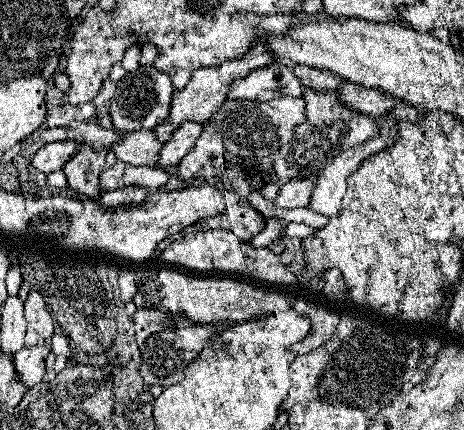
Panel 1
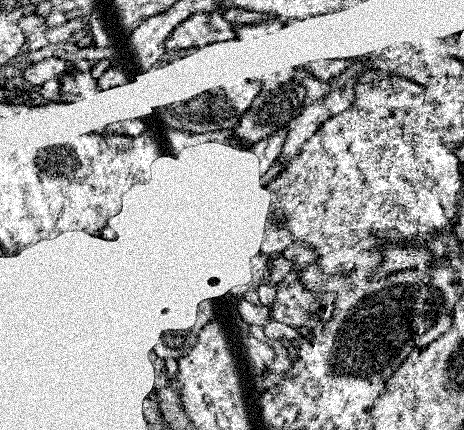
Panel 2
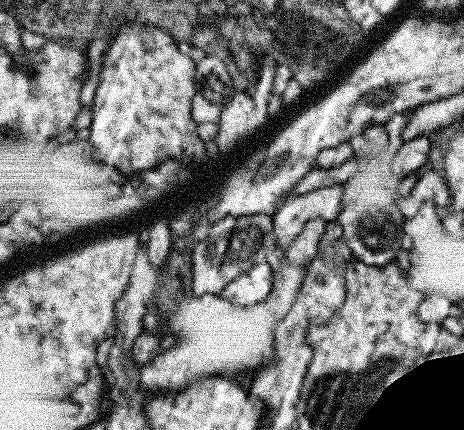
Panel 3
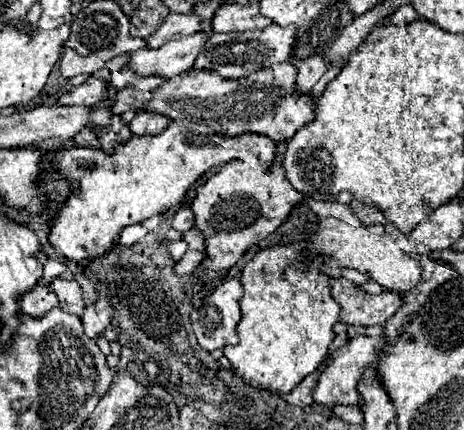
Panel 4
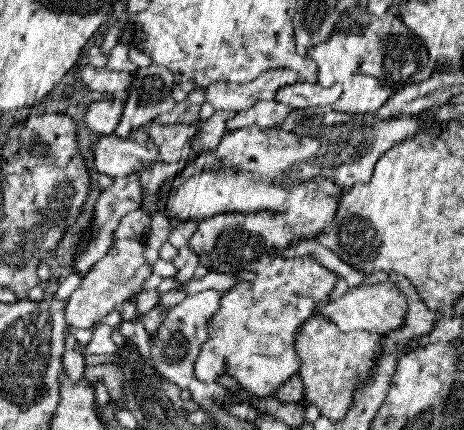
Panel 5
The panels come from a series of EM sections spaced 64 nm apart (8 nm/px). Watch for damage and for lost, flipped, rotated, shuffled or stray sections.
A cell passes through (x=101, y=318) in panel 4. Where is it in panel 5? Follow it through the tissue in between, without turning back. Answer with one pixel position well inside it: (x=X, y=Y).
(x=117, y=278)

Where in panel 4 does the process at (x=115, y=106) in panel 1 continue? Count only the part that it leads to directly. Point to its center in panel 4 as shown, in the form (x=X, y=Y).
(x=100, y=30)

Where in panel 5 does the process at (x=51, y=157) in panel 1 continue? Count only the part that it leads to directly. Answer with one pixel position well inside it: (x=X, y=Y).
(x=103, y=117)

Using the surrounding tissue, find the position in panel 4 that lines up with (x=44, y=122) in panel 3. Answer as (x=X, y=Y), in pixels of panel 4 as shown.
(x=378, y=345)

